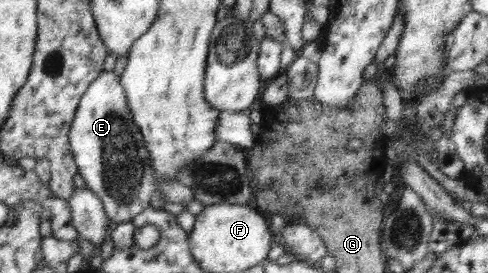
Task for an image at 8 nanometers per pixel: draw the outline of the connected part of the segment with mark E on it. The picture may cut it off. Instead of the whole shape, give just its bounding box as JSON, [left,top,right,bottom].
[68,69,156,222]

